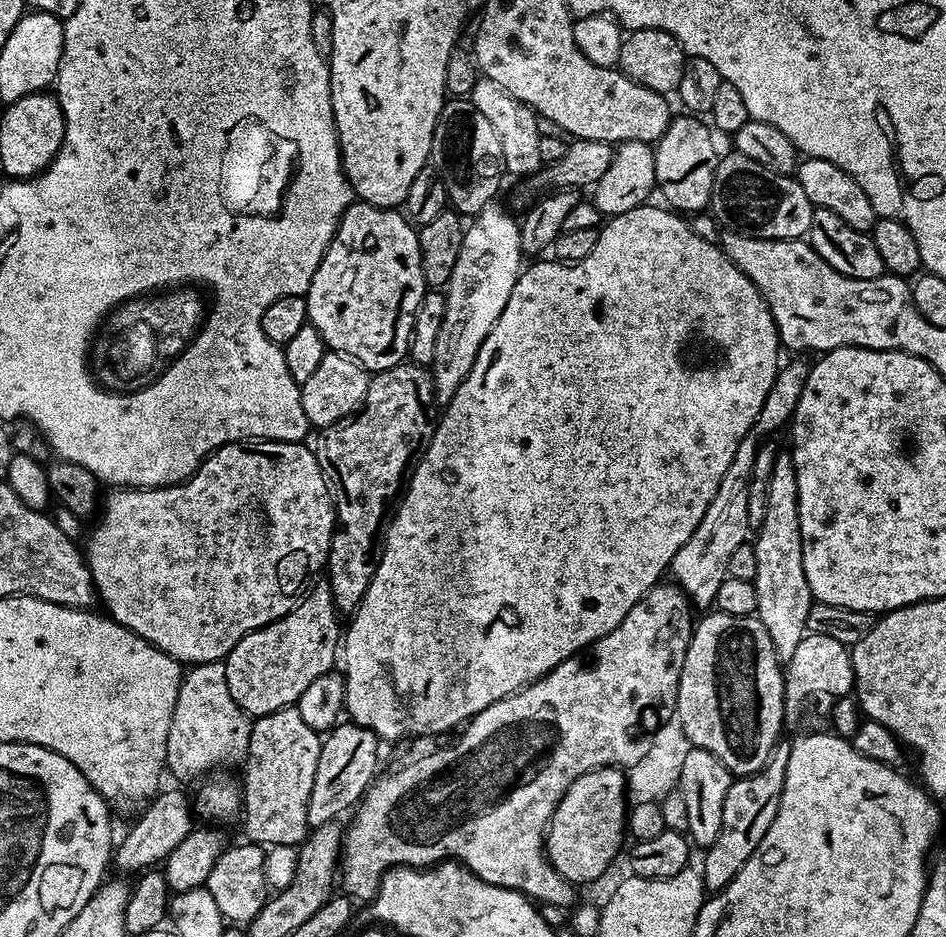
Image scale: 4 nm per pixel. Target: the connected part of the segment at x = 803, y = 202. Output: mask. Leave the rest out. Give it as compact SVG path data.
M729 152L729 156L721 155L717 159L710 205L710 211L721 229L767 240L807 237L813 207L795 175L783 176L781 172L754 162L754 158L746 158L741 152Z

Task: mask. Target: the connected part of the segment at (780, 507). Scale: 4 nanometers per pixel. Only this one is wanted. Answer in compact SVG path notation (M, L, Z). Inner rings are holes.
M777 451L774 470L770 470L770 486L766 486L766 518L754 536L758 558L755 586L758 590L756 616L766 626L770 642L774 642L776 656L781 662L793 657L808 632L808 615L814 603L812 591L802 570L802 530L798 514L798 474L794 474L791 451Z

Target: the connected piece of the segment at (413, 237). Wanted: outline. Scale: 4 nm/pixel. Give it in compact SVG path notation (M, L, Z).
M353 202L342 214L334 238L322 262L318 262L318 270L314 270L314 278L306 293L308 323L322 334L331 351L357 360L369 373L385 372L395 364L405 363L412 341L414 318L425 291L420 238L407 215L391 208Z

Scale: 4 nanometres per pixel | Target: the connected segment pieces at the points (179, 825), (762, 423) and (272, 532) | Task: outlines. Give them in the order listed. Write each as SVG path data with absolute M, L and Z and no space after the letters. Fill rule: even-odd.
M166 788L157 791L156 795L144 805L139 815L135 817L137 820L133 822L132 829L121 840L119 837L114 848L114 868L116 864L117 870L120 871L117 873L136 872L135 874L140 874L159 865L167 860L170 854L174 854L176 847L182 843L182 838L186 838L192 833L194 804L189 793L187 796L186 793L179 792L176 788Z
M792 358L789 364L787 361L777 372L774 386L770 394L766 394L766 402L754 422L752 431L745 434L742 442L738 442L738 450L734 450L734 462L730 462L726 474L722 474L722 482L718 482L718 494L714 494L702 522L698 522L698 530L694 530L686 546L682 546L678 554L674 554L670 569L671 579L683 590L685 596L697 609L708 610L715 605L718 586L722 586L724 579L729 576L728 563L734 555L734 550L738 550L738 546L742 546L749 539L750 529L746 505L750 502L750 482L758 447L756 436L771 437L768 436L771 432L778 431L783 424L785 427L791 421L808 377L809 365L803 364L800 360L803 359Z
M239 440L237 444L221 444L201 460L198 470L189 480L170 484L167 488L122 488L103 497L99 509L100 521L87 533L82 544L84 561L92 575L99 603L105 604L107 615L117 624L126 626L158 650L170 654L184 666L214 664L223 661L242 637L282 618L300 601L310 581L325 571L328 551L332 545L332 530L336 527L336 509L332 493L318 466L315 451L307 443L287 444L281 440Z

